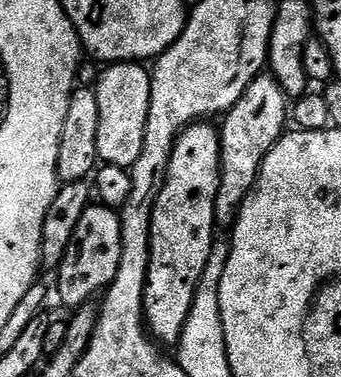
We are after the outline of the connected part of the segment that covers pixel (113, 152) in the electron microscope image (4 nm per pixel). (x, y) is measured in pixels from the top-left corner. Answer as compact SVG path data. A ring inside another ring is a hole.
M116 62L105 67L93 87L96 108L99 109L96 148L98 157L107 166L119 166L125 170L136 164L144 142L144 128L150 103L151 71L137 62Z

